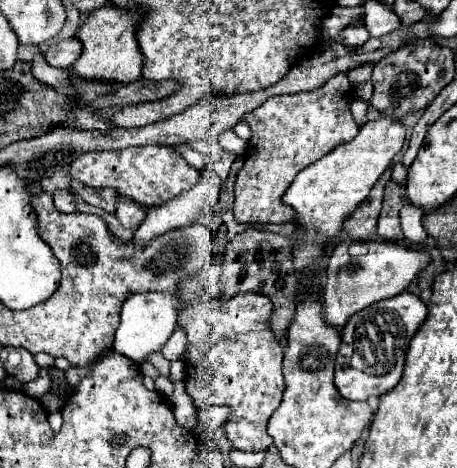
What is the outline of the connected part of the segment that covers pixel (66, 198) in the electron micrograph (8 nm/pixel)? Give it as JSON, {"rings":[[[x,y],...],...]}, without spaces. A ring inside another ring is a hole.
{"rings":[[[54,191],[54,205],[62,213],[74,213],[76,211],[76,201],[70,191]]]}

